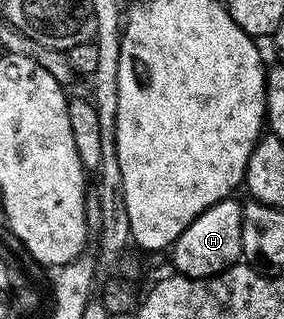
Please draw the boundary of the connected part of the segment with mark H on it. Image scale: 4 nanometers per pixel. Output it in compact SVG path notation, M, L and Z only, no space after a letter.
M235 197L224 198L218 204L214 204L210 208L206 208L206 212L202 212L197 216L190 228L186 228L186 232L182 232L182 236L178 236L178 240L172 243L170 247L170 255L172 254L172 262L175 273L185 274L188 278L209 278L215 274L222 273L223 270L229 270L231 266L237 265L241 261L244 249L242 248L242 212L243 205Z

